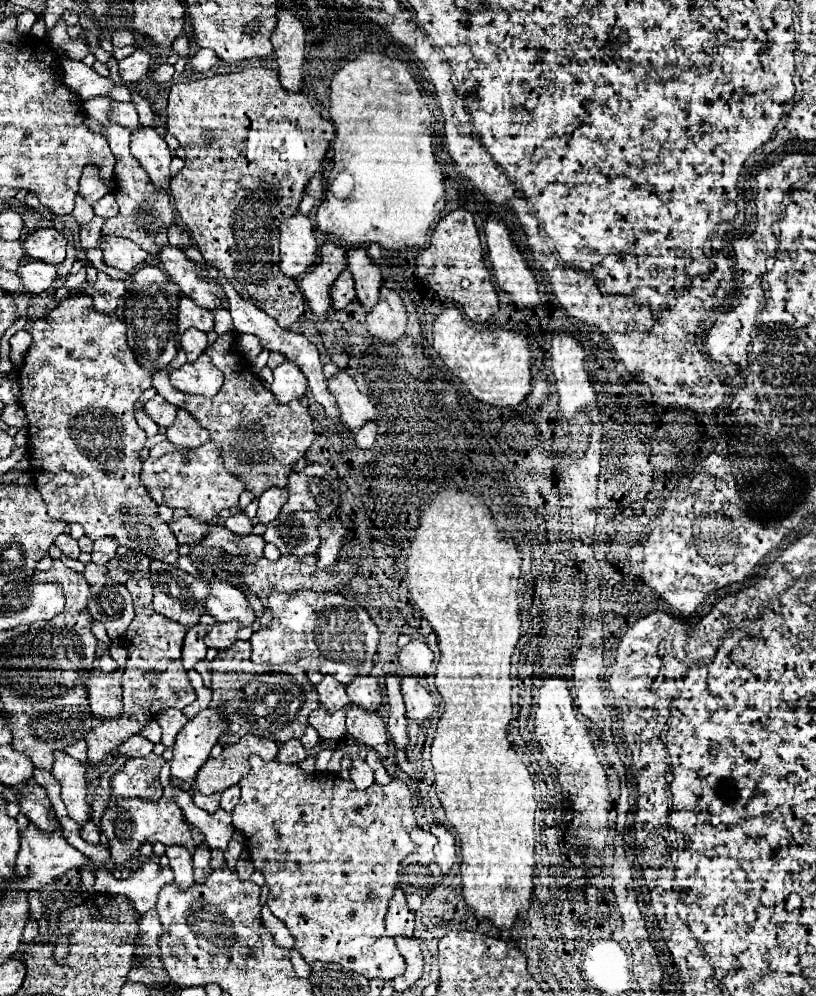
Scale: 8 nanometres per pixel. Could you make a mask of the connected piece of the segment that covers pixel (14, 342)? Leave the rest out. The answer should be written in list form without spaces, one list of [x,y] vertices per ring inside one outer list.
[[[20,330],[10,338],[10,362],[16,368],[22,366],[22,360],[24,360],[30,346],[32,346],[32,336],[26,330]]]

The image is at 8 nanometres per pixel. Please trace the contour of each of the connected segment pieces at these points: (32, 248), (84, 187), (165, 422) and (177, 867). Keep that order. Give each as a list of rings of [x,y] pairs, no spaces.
[[[40,228],[24,240],[24,250],[34,260],[60,264],[66,258],[66,238],[56,228]]]
[[[88,164],[84,168],[82,178],[80,178],[80,194],[88,204],[96,204],[104,194],[108,192],[106,184],[100,180],[100,170],[96,164]]]
[[[158,394],[144,404],[144,410],[146,410],[146,414],[148,414],[158,426],[164,426],[164,428],[168,428],[168,426],[174,422],[174,418],[176,418],[176,406],[168,404],[168,402],[166,402],[162,396],[158,396]]]
[[[168,846],[166,856],[170,860],[170,868],[174,870],[176,884],[184,890],[194,884],[194,868],[192,868],[192,854],[182,846]]]

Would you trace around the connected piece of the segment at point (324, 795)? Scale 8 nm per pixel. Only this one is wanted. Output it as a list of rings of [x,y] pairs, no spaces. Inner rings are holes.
[[[250,756],[250,772],[240,780],[240,788],[242,788],[242,796],[240,802],[236,804],[234,812],[232,812],[232,824],[236,830],[240,830],[246,836],[248,842],[248,850],[250,850],[250,858],[256,864],[256,870],[260,870],[266,878],[266,886],[270,888],[268,894],[268,906],[272,910],[272,914],[276,918],[280,918],[286,928],[290,930],[290,934],[296,938],[294,948],[302,954],[302,958],[312,964],[312,962],[336,962],[342,964],[346,970],[358,972],[366,978],[384,978],[384,980],[392,980],[400,974],[406,972],[406,962],[404,956],[400,954],[396,942],[386,934],[384,930],[384,916],[388,912],[388,902],[394,894],[394,888],[398,886],[398,868],[402,864],[402,860],[414,850],[414,844],[410,840],[410,832],[414,828],[418,828],[416,816],[414,816],[414,804],[412,804],[412,796],[416,790],[416,784],[410,780],[408,782],[394,778],[390,784],[380,786],[380,784],[372,784],[366,790],[358,790],[354,788],[354,784],[350,780],[342,780],[338,774],[334,772],[314,772],[314,774],[306,774],[304,770],[300,770],[300,766],[294,764],[282,764],[278,760],[262,760],[258,756]]]

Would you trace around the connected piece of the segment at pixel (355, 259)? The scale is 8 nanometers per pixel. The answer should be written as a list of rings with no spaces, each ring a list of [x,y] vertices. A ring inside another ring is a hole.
[[[356,248],[348,252],[348,270],[352,272],[356,298],[362,302],[364,310],[368,312],[378,302],[378,292],[382,286],[382,274],[376,264],[370,262],[366,248]]]

